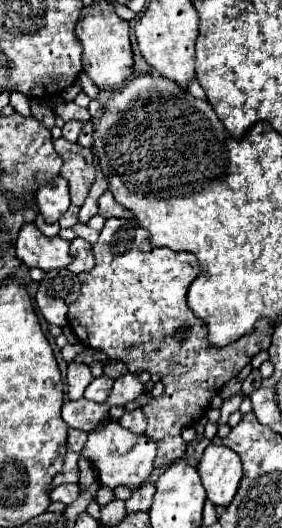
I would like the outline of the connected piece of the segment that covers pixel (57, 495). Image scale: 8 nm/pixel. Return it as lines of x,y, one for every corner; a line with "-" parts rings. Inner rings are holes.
66,483
60,487
54,487
52,491
52,501
62,501
64,505
69,506
77,500
79,496
78,483

